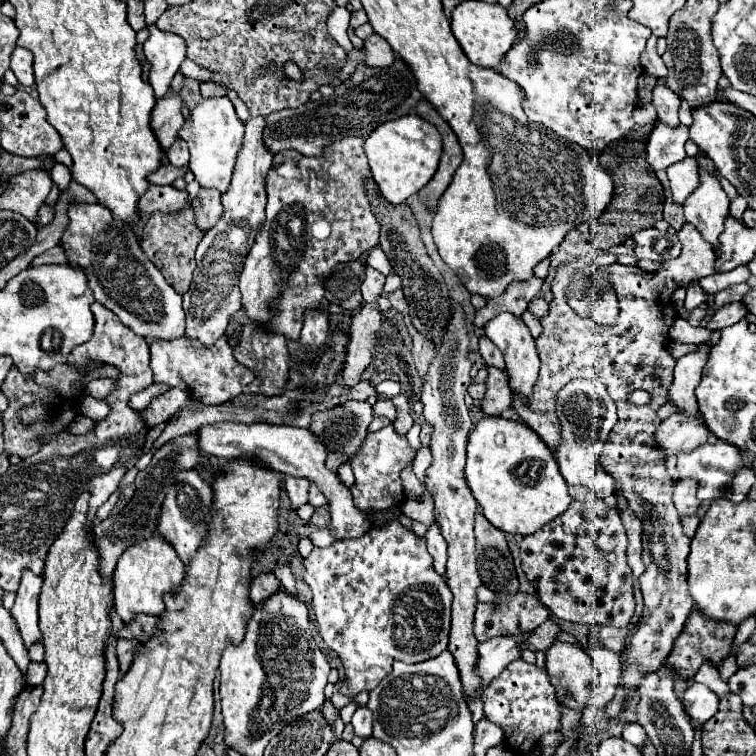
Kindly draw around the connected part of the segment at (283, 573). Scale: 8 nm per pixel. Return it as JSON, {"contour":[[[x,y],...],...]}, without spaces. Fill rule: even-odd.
{"contour":[[[279,565],[279,567],[275,569],[275,575],[277,575],[277,579],[283,583],[285,593],[289,593],[291,597],[297,597],[297,583],[295,583],[295,577],[293,577],[289,565]]]}

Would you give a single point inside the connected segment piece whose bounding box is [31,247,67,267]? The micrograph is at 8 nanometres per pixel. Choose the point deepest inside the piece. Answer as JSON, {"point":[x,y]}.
{"point":[55,255]}

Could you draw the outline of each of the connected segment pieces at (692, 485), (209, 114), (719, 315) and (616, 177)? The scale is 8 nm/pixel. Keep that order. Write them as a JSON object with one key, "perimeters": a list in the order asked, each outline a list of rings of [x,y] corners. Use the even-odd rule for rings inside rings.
{"perimeters":[[[[687,477],[687,479],[681,479],[675,483],[675,493],[673,493],[673,501],[675,501],[675,507],[679,511],[681,517],[685,515],[695,515],[697,509],[699,509],[699,499],[697,499],[697,481]]],[[[227,97],[205,99],[201,105],[189,111],[189,117],[183,121],[183,127],[179,129],[179,139],[183,139],[189,145],[189,169],[193,171],[195,181],[201,187],[215,187],[221,193],[229,189],[237,153],[243,147],[243,131],[245,125],[237,119],[235,107]]],[[[735,301],[735,303],[729,303],[729,305],[721,307],[705,325],[707,325],[707,329],[711,329],[711,331],[715,331],[715,329],[725,329],[725,327],[735,325],[737,321],[741,321],[745,315],[747,315],[747,307],[745,307],[743,303],[739,303],[739,301]]],[[[651,123],[643,127],[635,127],[623,139],[613,141],[613,145],[609,145],[599,155],[599,163],[603,165],[603,169],[607,169],[607,173],[615,183],[615,193],[613,193],[613,201],[609,203],[609,209],[605,209],[599,219],[591,221],[591,243],[599,249],[621,245],[635,231],[649,229],[655,225],[655,221],[663,219],[663,195],[661,195],[663,187],[645,159],[645,139],[639,139],[639,135],[649,133],[651,129],[653,129]]]]}

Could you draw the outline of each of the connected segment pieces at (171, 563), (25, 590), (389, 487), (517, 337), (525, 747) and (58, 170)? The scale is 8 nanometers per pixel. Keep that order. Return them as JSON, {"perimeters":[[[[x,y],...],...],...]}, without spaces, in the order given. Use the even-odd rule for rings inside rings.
{"perimeters":[[[[153,535],[141,543],[131,545],[117,561],[115,573],[113,573],[113,595],[115,595],[115,613],[123,621],[131,621],[137,613],[147,615],[161,615],[165,611],[163,595],[177,589],[183,581],[185,565],[175,553],[175,549],[161,537]]],[[[31,571],[23,573],[15,605],[11,607],[11,615],[17,623],[17,629],[23,637],[25,647],[29,649],[31,645],[41,641],[41,631],[39,631],[39,615],[37,615],[37,603],[39,603],[39,593],[41,593],[41,577],[35,577]]],[[[393,425],[383,427],[375,433],[367,435],[367,441],[363,443],[363,449],[351,459],[355,483],[351,487],[355,507],[359,511],[385,511],[395,505],[401,505],[405,501],[405,491],[401,483],[401,471],[413,461],[415,449],[407,443],[405,435],[397,435]]],[[[499,313],[495,319],[491,319],[487,323],[485,335],[501,349],[501,353],[505,357],[505,371],[509,375],[511,391],[517,393],[521,399],[529,399],[533,393],[533,385],[537,381],[537,373],[539,373],[539,357],[537,357],[537,349],[535,349],[535,339],[531,337],[523,319],[513,317],[511,313]]],[[[523,659],[511,661],[499,677],[491,681],[491,685],[483,691],[483,709],[485,717],[497,723],[505,731],[505,741],[515,755],[527,755],[543,733],[559,731],[559,703],[555,697],[555,689],[549,683],[549,675],[545,669],[537,665],[529,665]]],[[[55,163],[53,169],[51,169],[51,179],[53,179],[53,183],[59,187],[59,191],[65,191],[67,185],[71,183],[71,173],[69,173],[69,169],[67,169],[65,165]]]]}

